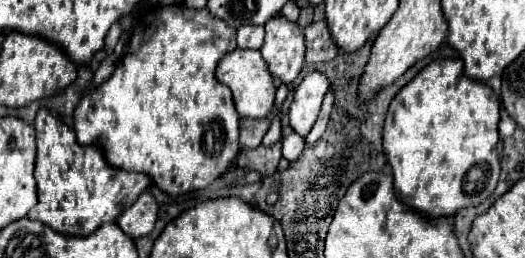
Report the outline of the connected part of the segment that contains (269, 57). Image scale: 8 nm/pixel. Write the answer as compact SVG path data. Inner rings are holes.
M275 16L265 24L265 42L261 56L269 64L273 76L291 84L305 62L305 38L297 22L289 22L283 16Z

